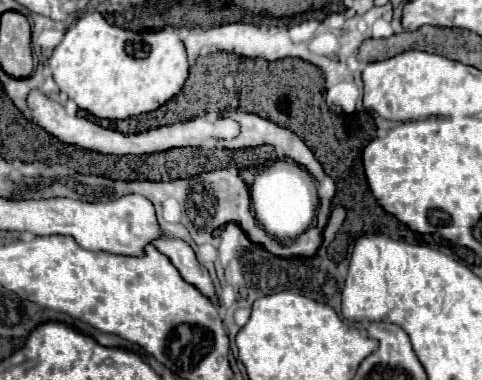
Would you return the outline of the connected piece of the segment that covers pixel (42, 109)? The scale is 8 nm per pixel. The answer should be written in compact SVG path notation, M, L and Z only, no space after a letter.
M32 91L28 95L28 105L34 113L36 123L46 129L50 135L58 137L64 143L78 145L84 149L100 151L100 153L110 153L110 155L144 155L144 153L156 153L156 151L168 151L174 147L214 147L222 139L234 139L240 135L240 123L234 121L232 117L224 113L214 113L214 115L200 115L182 123L174 125L162 125L150 131L142 131L136 135L124 135L120 131L104 129L96 125L94 121L86 117L70 117L64 113L64 107L56 101L50 101L42 91Z

